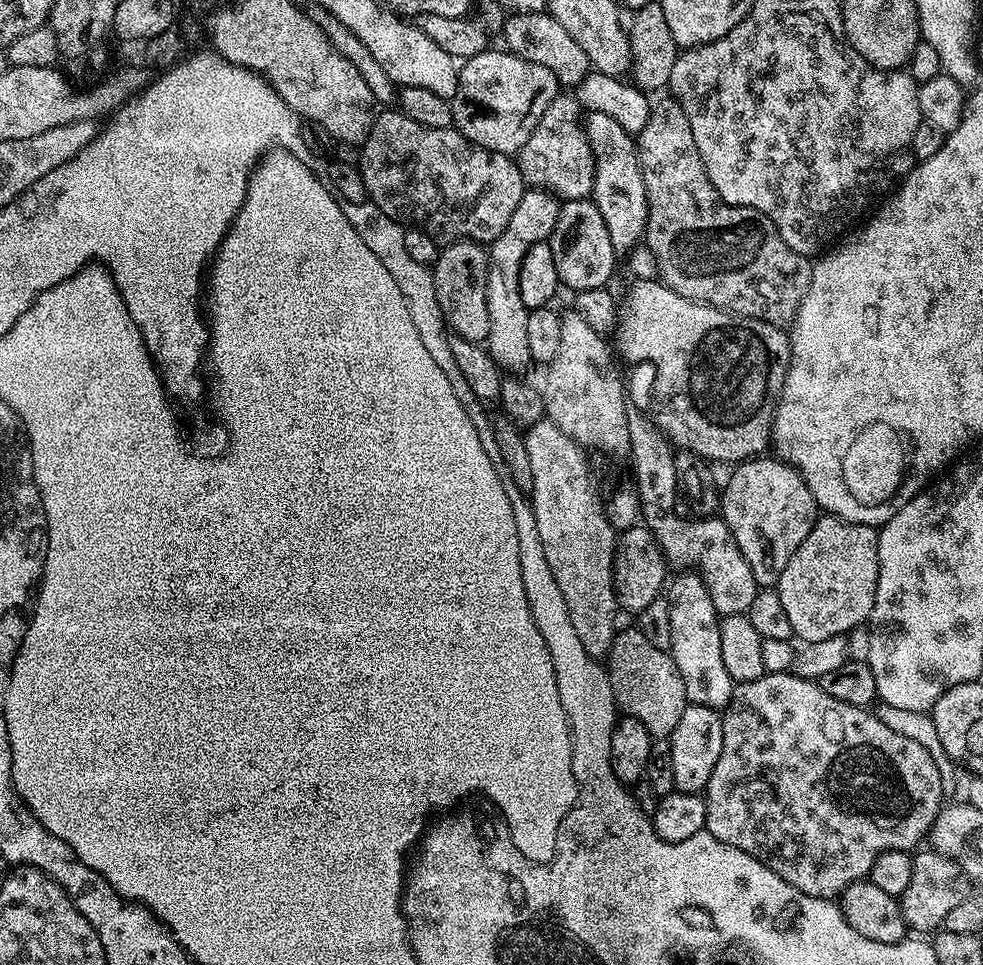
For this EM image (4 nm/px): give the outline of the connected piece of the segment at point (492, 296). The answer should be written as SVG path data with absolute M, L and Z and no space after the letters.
M525 191L514 214L510 214L510 222L506 222L506 230L502 230L502 234L498 234L498 238L490 245L486 278L486 310L490 310L490 334L486 347L496 365L508 374L524 374L534 364L530 342L526 342L526 322L530 309L526 302L522 302L518 278L526 250L530 250L530 246L535 244L545 243L551 237L554 222L558 222L560 205L561 201L551 192Z

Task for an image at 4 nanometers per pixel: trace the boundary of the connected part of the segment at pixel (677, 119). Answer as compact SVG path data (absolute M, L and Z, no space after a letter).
M665 98L655 101L650 118L646 118L646 126L642 126L635 141L648 199L646 245L657 260L659 279L674 290L674 294L682 294L682 298L708 304L734 316L754 318L773 324L775 328L787 329L795 320L802 298L810 287L813 261L790 250L766 214L728 204L718 190L714 190L706 174L706 166L702 166L698 146L694 146L690 118L686 118L679 100Z

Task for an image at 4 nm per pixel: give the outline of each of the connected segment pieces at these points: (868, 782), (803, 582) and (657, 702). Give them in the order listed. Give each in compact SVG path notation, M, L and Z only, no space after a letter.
M791 671L786 672L769 672L759 676L754 682L746 682L745 684L736 684L732 689L732 697L728 702L728 707L722 712L722 754L718 754L718 766L714 766L714 774L710 774L710 782L706 791L703 793L704 805L706 806L706 830L714 838L718 838L718 842L726 842L726 846L742 850L746 854L750 854L754 858L758 858L758 862L762 862L770 870L774 870L774 874L778 874L778 878L782 878L786 882L790 882L790 886L794 886L798 890L802 890L802 894L810 894L817 896L823 900L832 900L839 897L841 892L846 891L851 884L867 877L870 866L874 866L874 858L878 858L878 854L882 854L886 850L902 850L911 853L917 846L915 844L925 843L926 837L932 831L932 823L935 822L936 816L940 813L942 805L945 803L944 797L944 780L940 777L940 768L937 757L931 756L922 746L918 746L918 742L914 742L914 738L906 738L902 734L898 734L894 730L890 730L890 726L886 726L886 722L880 720L879 715L873 714L868 708L855 708L846 702L838 702L838 698L830 698L830 694L826 694L826 690L822 690L819 683L814 680L803 680L800 676L793 674Z
M827 514L817 519L816 525L806 534L802 546L794 550L794 558L786 562L780 580L774 585L782 606L790 617L793 637L809 644L822 642L822 638L847 637L856 627L867 625L868 615L874 610L874 594L878 590L878 532L873 525L855 524Z
M632 626L613 636L606 657L606 671L617 709L642 722L653 738L671 737L674 726L678 726L678 718L682 718L682 710L689 705L682 674L678 674L678 666L674 666L671 655L658 650L658 646L653 646L641 634L639 627Z

